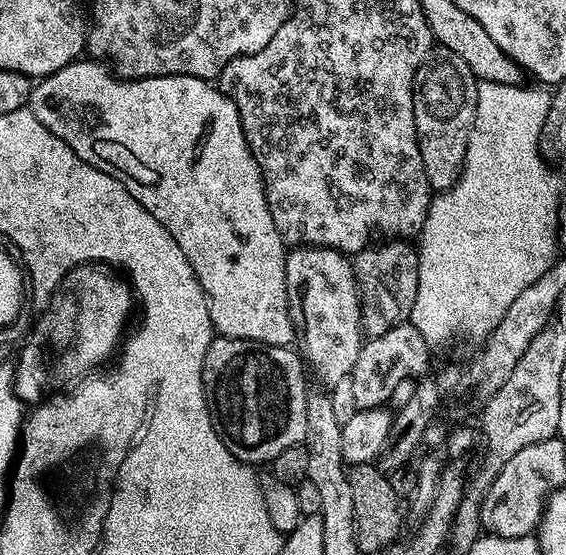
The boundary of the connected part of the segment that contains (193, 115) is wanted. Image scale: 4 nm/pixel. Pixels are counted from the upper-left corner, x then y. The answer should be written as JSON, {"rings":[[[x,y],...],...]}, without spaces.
{"rings":[[[84,61],[71,62],[66,68],[39,79],[33,85],[32,95],[28,101],[32,115],[47,130],[54,132],[54,136],[58,136],[58,140],[65,142],[79,158],[86,160],[86,164],[90,164],[120,181],[126,188],[126,192],[130,192],[130,196],[134,196],[134,200],[138,204],[142,204],[142,208],[146,212],[150,212],[152,219],[158,224],[162,224],[162,228],[166,228],[166,232],[170,232],[170,236],[174,236],[174,240],[178,240],[178,248],[182,248],[182,256],[186,256],[186,260],[190,260],[190,268],[194,268],[194,276],[198,276],[198,284],[202,284],[202,292],[208,301],[212,328],[217,335],[261,342],[267,346],[291,347],[296,338],[296,330],[292,326],[288,293],[286,292],[286,264],[284,263],[286,243],[274,224],[274,216],[270,216],[270,208],[264,195],[264,181],[260,175],[258,164],[250,152],[246,136],[242,132],[242,124],[236,105],[220,91],[219,85],[213,84],[206,78],[195,78],[185,74],[167,74],[161,78],[122,78],[113,73],[103,61]]]}

